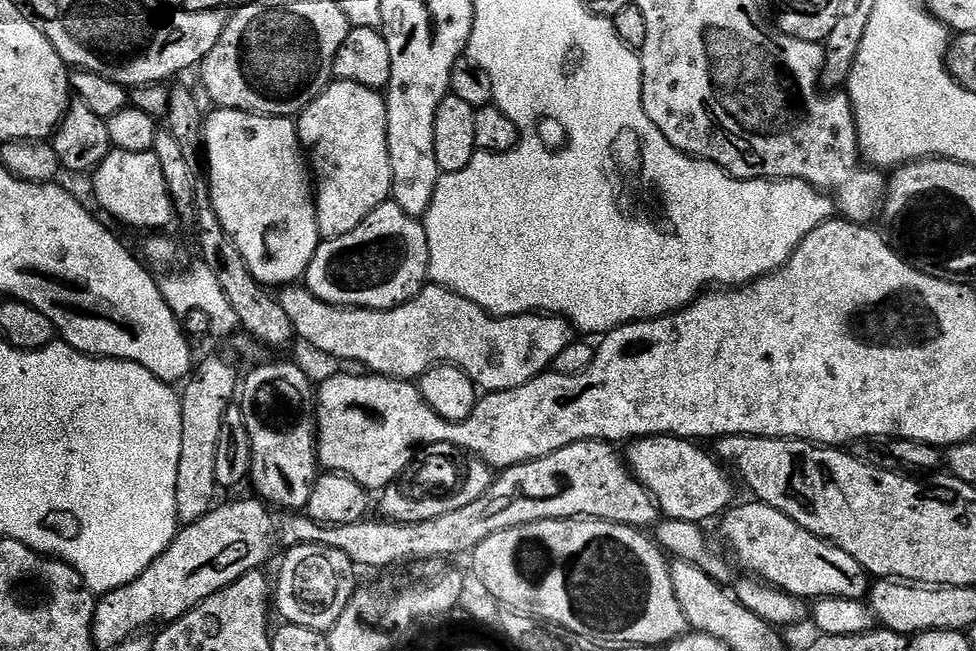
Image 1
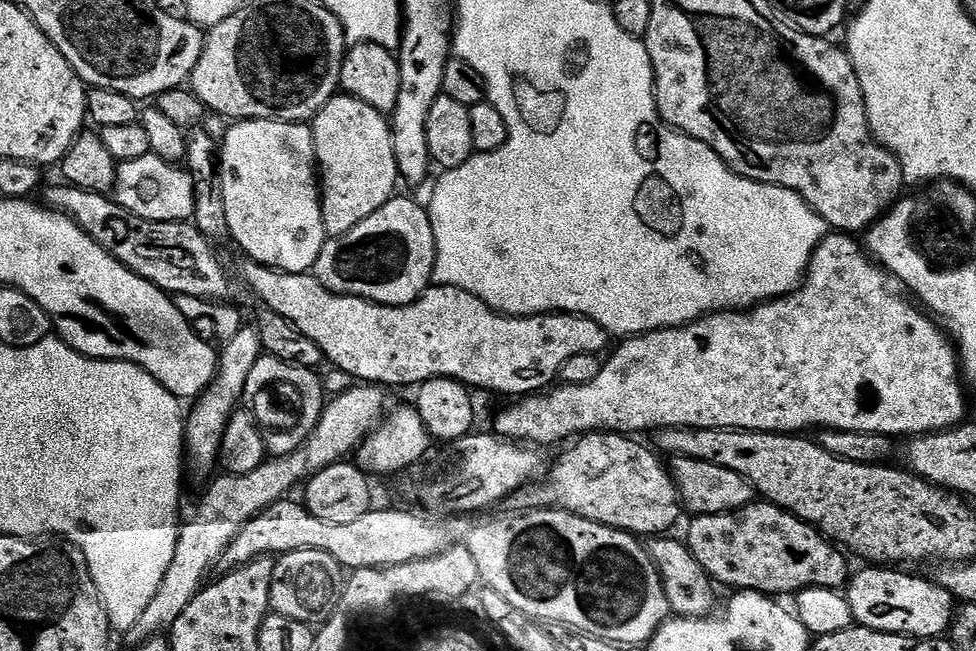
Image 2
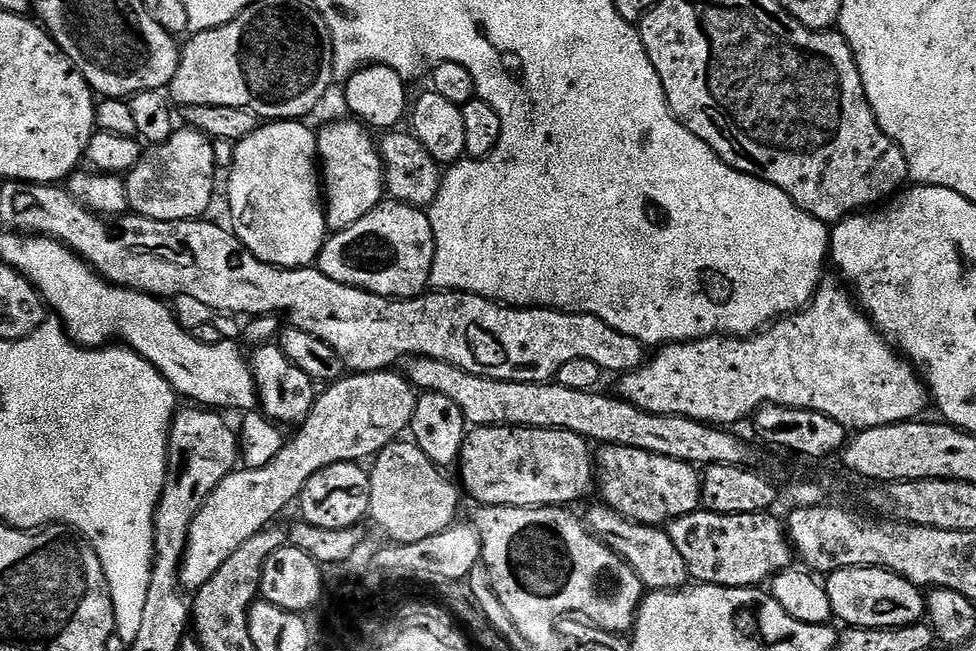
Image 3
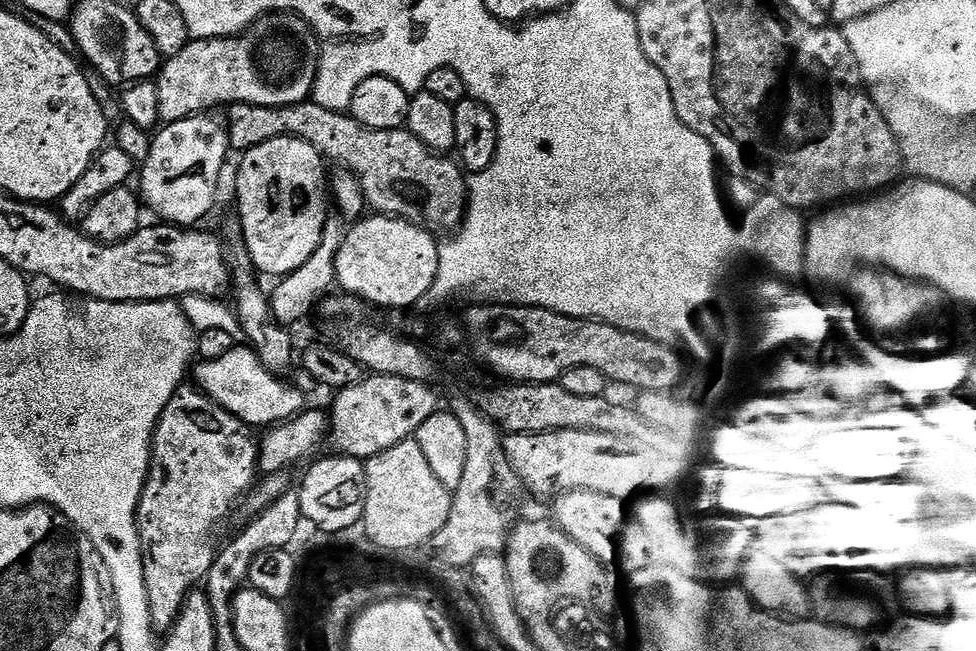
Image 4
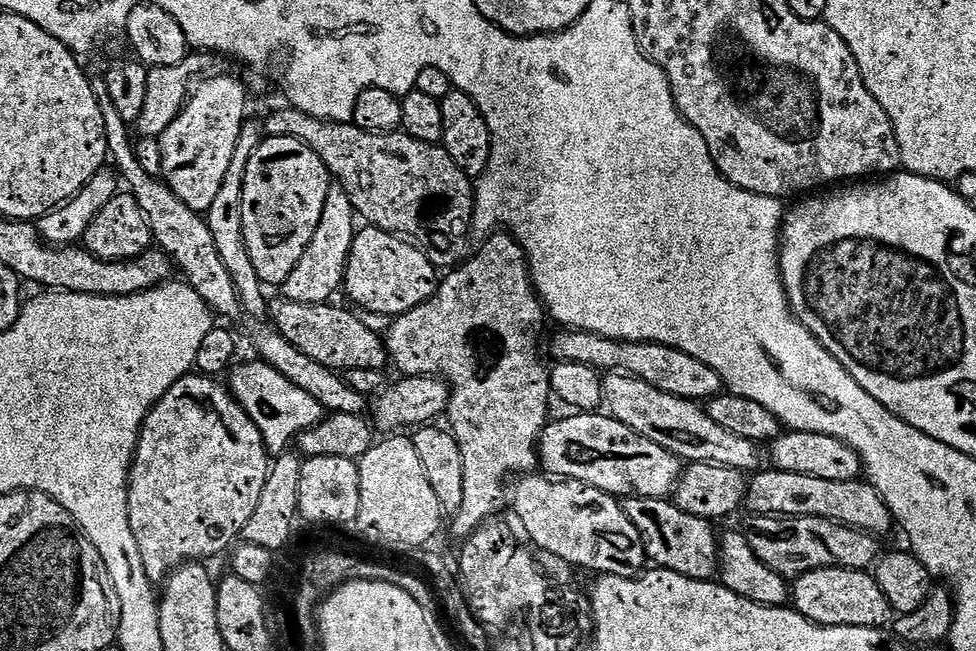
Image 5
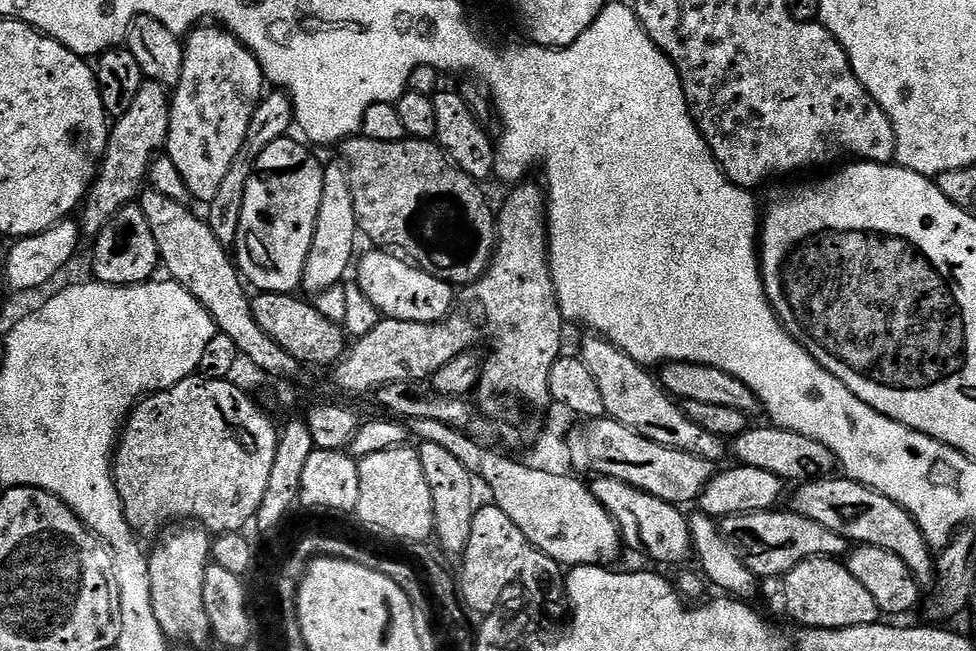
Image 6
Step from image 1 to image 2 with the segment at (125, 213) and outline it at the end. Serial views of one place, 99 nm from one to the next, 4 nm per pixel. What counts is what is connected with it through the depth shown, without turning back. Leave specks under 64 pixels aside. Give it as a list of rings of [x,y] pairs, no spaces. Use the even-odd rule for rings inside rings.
[[[151,154],[117,163],[114,199],[138,218],[154,222],[191,221],[195,197],[192,177],[179,164],[171,164]]]

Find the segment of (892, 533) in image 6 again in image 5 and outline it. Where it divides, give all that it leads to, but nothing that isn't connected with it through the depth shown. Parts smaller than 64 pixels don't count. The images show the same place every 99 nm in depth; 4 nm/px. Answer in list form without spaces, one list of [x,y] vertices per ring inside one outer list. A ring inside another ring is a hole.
[[[760,470],[755,473],[748,489],[747,507],[756,514],[774,516],[817,516],[832,524],[867,532],[869,536],[883,538],[894,528],[892,511],[886,506],[875,488],[863,479],[827,480],[806,474],[790,474],[775,470]]]

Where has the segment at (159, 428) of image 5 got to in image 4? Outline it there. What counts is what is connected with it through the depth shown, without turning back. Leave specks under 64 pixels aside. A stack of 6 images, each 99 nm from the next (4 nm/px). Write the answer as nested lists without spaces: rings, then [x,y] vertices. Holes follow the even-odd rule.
[[[181,386],[177,388],[176,395],[166,406],[162,414],[160,423],[156,425],[156,433],[152,436],[152,464],[148,467],[148,480],[144,483],[144,489],[138,502],[136,511],[136,525],[138,526],[138,538],[140,539],[140,549],[142,550],[142,570],[144,571],[144,581],[146,582],[146,602],[150,605],[150,622],[152,630],[157,634],[166,634],[174,626],[178,614],[184,605],[184,599],[189,592],[197,587],[196,584],[207,577],[210,566],[214,562],[218,551],[216,544],[216,531],[220,528],[220,523],[232,512],[232,507],[241,503],[242,497],[253,487],[258,476],[258,444],[250,431],[249,425],[244,424],[234,414],[230,414],[222,406],[218,406],[195,386]]]

